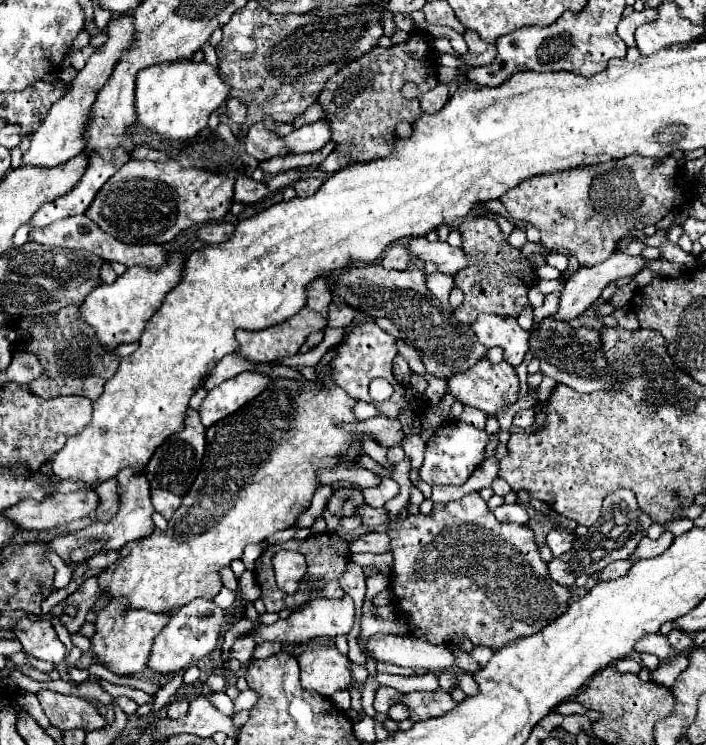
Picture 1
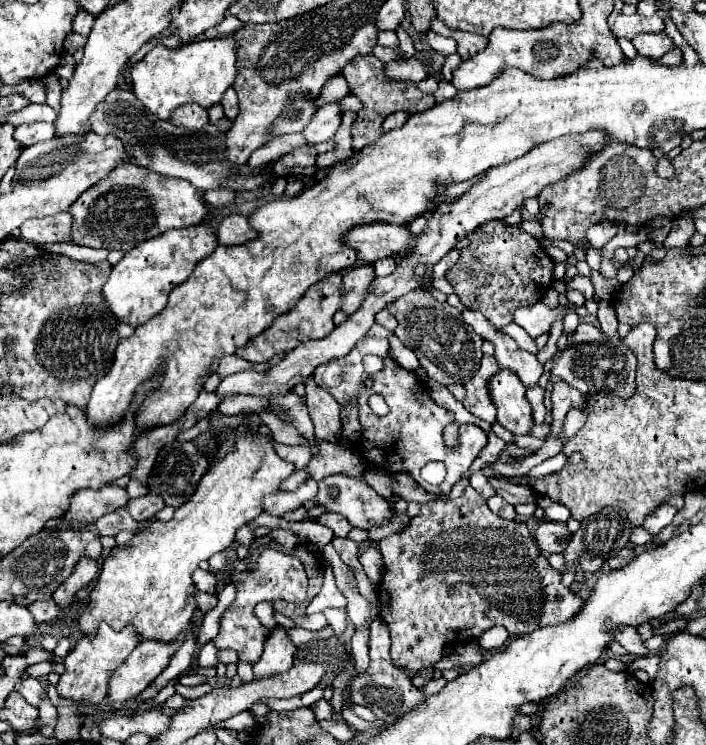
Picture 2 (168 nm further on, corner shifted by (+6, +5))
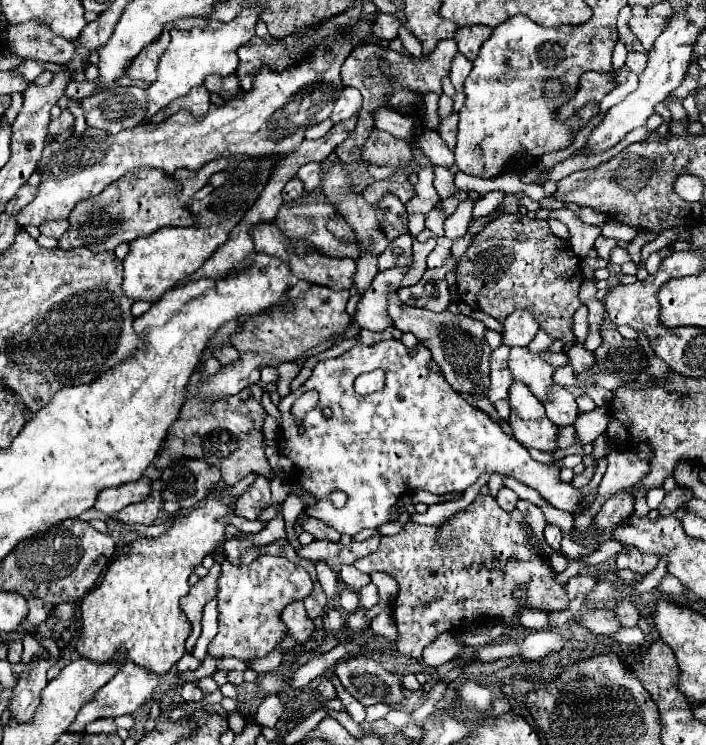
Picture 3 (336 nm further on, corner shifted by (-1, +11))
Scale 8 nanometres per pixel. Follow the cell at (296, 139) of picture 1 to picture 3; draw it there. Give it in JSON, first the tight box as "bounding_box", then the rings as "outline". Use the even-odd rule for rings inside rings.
{"bounding_box":[330,88,362,124],"outline":[[[344,88],[342,96],[334,104],[330,118],[338,124],[342,120],[348,120],[360,106],[362,106],[362,94],[356,88]]]}

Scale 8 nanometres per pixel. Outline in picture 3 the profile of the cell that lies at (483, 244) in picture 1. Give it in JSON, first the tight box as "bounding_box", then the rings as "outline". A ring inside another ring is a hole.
{"bounding_box":[456,214,584,348],"outline":[[[504,214],[494,222],[486,224],[484,230],[474,238],[470,248],[460,256],[456,268],[456,292],[458,298],[468,304],[472,310],[482,310],[502,322],[514,310],[528,308],[534,312],[542,330],[546,330],[554,340],[560,340],[564,348],[572,348],[576,344],[576,336],[572,332],[572,316],[582,306],[578,292],[584,282],[580,260],[572,252],[566,240],[556,238],[546,220],[530,220],[522,214]]]}

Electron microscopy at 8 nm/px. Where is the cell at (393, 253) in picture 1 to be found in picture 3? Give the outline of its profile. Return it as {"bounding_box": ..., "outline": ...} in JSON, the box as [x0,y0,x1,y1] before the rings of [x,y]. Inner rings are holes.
{"bounding_box":[378,234,414,272],"outline":[[[410,234],[390,242],[388,248],[378,256],[380,272],[384,272],[386,268],[402,268],[402,264],[408,264],[412,258],[412,242],[414,238]]]}

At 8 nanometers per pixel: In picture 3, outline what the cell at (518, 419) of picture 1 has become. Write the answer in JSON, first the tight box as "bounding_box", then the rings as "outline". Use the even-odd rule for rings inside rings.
{"bounding_box":[544,384,576,426],"outline":[[[554,384],[550,388],[550,396],[544,402],[548,418],[556,426],[574,426],[576,420],[576,400],[568,388]]]}

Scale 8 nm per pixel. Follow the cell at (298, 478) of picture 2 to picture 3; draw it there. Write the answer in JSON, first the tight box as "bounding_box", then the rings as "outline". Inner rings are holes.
{"bounding_box":[154,384,272,486],"outline":[[[254,384],[246,386],[234,396],[222,396],[216,400],[194,396],[186,400],[180,418],[170,428],[168,438],[154,460],[154,468],[164,472],[164,468],[168,468],[174,460],[198,458],[206,460],[210,466],[216,466],[226,486],[234,486],[248,474],[262,474],[272,478],[272,468],[262,450],[262,420],[266,416],[260,404],[262,394],[264,390]]]}

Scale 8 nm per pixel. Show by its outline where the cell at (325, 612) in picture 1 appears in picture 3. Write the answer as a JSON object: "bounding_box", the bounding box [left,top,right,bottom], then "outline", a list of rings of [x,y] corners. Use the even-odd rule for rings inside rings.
{"bounding_box":[212,556,312,660],"outline":[[[260,556],[250,566],[234,566],[230,562],[222,562],[222,574],[218,578],[218,634],[212,642],[212,656],[214,658],[240,658],[240,660],[254,660],[264,658],[270,654],[278,642],[284,638],[284,624],[280,620],[282,610],[288,602],[304,600],[312,590],[312,580],[308,572],[284,556]]]}

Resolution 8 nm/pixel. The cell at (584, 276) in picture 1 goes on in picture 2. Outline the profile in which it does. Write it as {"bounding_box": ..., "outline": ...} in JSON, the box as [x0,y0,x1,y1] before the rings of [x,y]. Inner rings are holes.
{"bounding_box":[515,300,575,338],"outline":[[[541,300],[533,306],[527,306],[527,308],[519,308],[515,310],[515,320],[521,328],[525,328],[525,332],[531,336],[531,338],[537,338],[541,334],[547,334],[553,326],[555,320],[561,320],[565,314],[569,312],[575,312],[575,304],[569,302],[567,308],[563,306],[557,306],[557,308],[549,308],[547,304],[543,304]]]}

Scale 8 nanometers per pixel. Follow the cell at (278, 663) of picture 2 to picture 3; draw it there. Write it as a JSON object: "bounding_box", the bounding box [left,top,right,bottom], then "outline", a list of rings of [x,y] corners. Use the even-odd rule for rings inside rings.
{"bounding_box":[282,600,314,644],"outline":[[[300,600],[290,602],[284,608],[282,620],[288,626],[288,634],[292,638],[296,638],[300,644],[304,644],[312,636],[312,632],[314,632],[314,622],[308,618],[308,614],[304,610],[304,604]]]}

